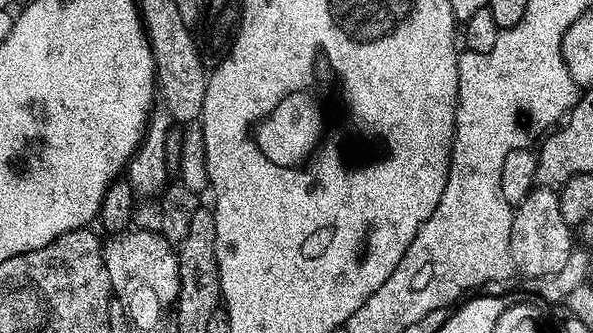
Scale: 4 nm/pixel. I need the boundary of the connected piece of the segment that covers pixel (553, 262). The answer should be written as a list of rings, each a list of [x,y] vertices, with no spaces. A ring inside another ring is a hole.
[[[535,188],[531,190],[524,201],[513,207],[510,219],[510,255],[515,271],[523,274],[527,280],[547,278],[564,264],[568,264],[570,251],[575,249],[576,242],[570,239],[571,226],[560,213],[560,200],[557,193],[550,188]]]

